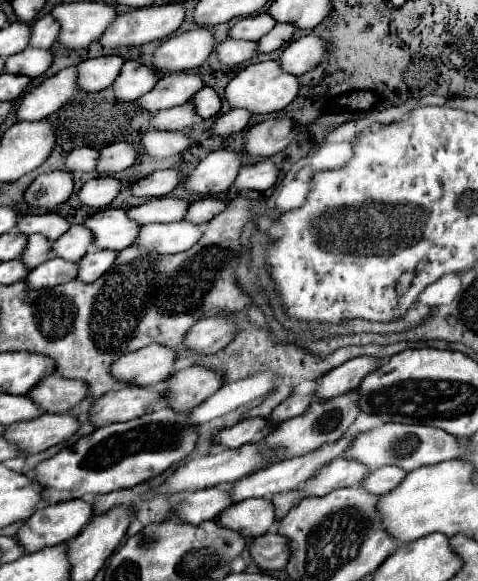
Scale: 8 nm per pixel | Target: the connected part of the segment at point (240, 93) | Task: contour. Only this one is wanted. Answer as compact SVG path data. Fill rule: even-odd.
M261 61L261 63L253 63L253 65L241 69L225 89L225 97L227 97L229 105L233 109L241 107L241 109L249 109L253 113L275 113L275 111L285 109L299 95L299 79L281 69L283 67L279 61Z

